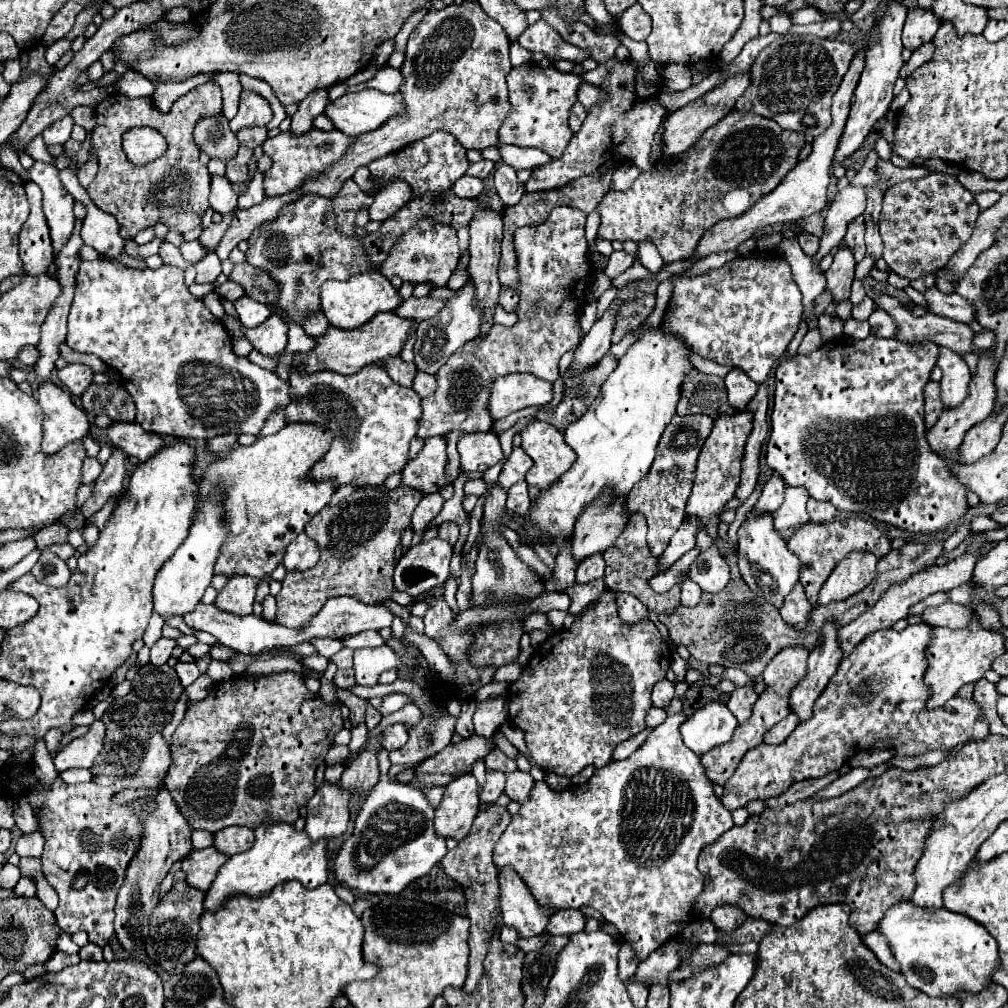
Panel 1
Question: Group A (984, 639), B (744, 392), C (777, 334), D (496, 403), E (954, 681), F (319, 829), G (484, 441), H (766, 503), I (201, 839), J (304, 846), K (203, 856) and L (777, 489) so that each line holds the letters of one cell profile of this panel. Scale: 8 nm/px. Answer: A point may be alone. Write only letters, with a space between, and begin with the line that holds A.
A E
B
C
D
F
G
H L
I
J
K

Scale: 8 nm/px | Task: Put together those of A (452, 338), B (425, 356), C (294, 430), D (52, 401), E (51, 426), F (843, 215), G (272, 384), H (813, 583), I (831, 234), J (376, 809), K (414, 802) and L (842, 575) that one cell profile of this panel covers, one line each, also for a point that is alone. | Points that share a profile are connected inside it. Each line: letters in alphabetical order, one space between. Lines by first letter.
A B
C
D E
F I
G
H
J K
L

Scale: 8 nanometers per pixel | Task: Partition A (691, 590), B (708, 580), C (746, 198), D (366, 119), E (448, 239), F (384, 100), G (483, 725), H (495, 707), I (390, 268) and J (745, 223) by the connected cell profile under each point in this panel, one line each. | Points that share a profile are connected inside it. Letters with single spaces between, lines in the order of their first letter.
A
B
C
D F
E I
G H
J

